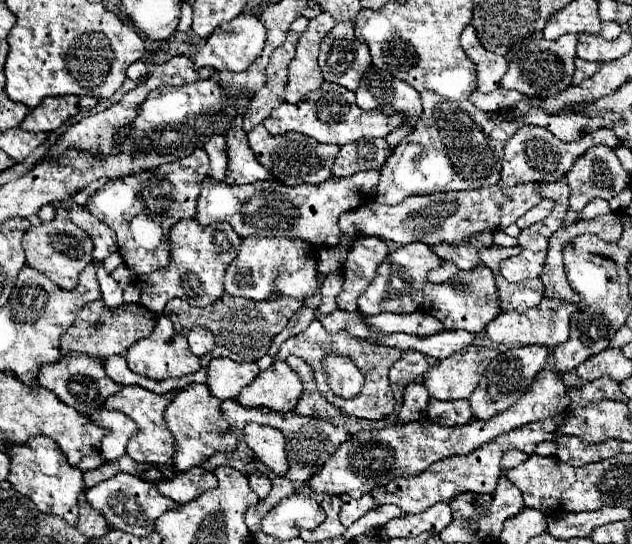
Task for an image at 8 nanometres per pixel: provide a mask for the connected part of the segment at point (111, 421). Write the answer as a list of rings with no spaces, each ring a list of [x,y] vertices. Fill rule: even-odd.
[[[99,410],[89,414],[93,422],[99,426],[105,426],[107,436],[101,442],[101,456],[111,462],[115,458],[121,458],[125,454],[127,440],[131,434],[135,434],[135,422],[131,422],[123,412],[115,410]]]

